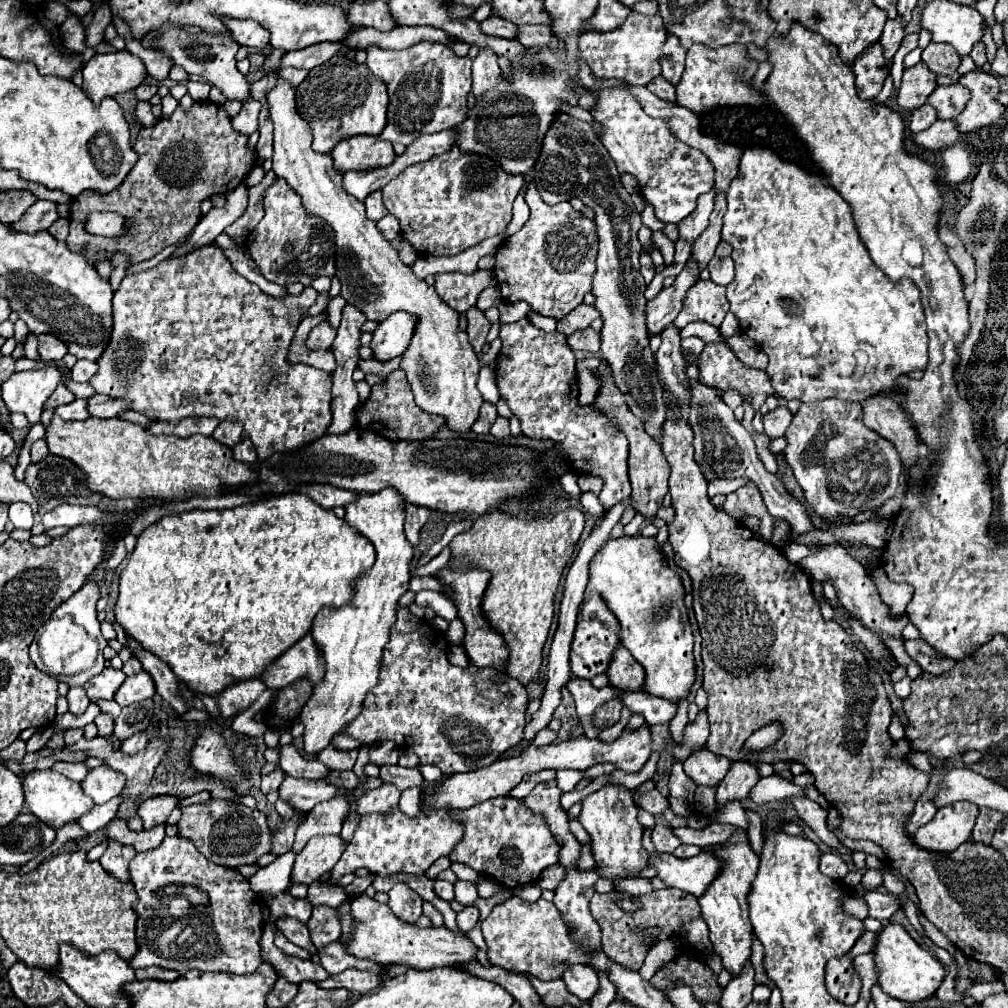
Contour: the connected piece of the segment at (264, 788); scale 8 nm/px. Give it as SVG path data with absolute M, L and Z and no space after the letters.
M275 768L269 776L263 778L263 782L261 782L261 792L263 792L263 794L269 794L269 792L277 790L279 784L281 784L281 780L283 780L283 770L281 770L281 768Z

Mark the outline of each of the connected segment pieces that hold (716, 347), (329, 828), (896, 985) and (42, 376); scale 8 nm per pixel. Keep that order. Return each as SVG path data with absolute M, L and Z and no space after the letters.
M707 344L697 364L705 386L717 386L721 390L735 388L743 398L753 402L755 410L759 410L765 398L773 394L769 374L765 370L743 366L727 344Z
M339 788L337 796L333 796L333 800L317 804L305 816L303 824L299 824L299 828L297 828L297 838L293 844L295 854L299 854L315 834L339 834L341 832L341 824L343 824L345 816L349 814L347 796L349 796L349 790Z
M885 924L877 932L873 956L877 956L877 976L881 990L903 1002L919 1002L935 994L945 976L943 964L935 960L927 950L923 950L901 924Z
M57 368L15 372L3 382L3 400L11 412L21 412L29 422L37 422L45 400L53 394L61 374Z

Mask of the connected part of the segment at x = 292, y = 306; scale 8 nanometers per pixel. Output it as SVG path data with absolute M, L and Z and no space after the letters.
M217 244L203 246L181 260L163 260L161 264L157 264L155 268L151 268L147 272L139 272L139 274L131 274L131 276L123 278L123 282L113 298L113 332L111 332L111 338L109 338L109 344L107 344L103 356L99 356L99 360L97 360L99 370L97 370L97 374L93 374L93 380L89 380L89 384L99 394L129 400L133 410L145 414L147 418L151 418L155 422L163 420L163 422L177 424L183 418L199 418L199 416L213 416L219 420L239 422L243 426L243 434L247 434L251 438L261 462L265 462L269 456L273 456L277 452L293 452L295 448L309 446L311 442L315 442L327 434L327 428L333 420L333 414L331 414L331 374L317 370L313 366L307 366L307 364L289 364L287 356L289 356L289 348L291 348L297 324L303 320L303 316L307 314L307 310L315 302L315 298L317 298L317 290L313 290L311 286L307 286L297 296L287 294L281 298L275 298L275 296L261 292L255 284L245 280L231 266L231 262L225 256L225 250L219 248Z

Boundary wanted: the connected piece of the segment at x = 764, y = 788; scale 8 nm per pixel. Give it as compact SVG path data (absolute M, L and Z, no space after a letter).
M777 774L761 778L753 788L751 788L751 798L757 804L767 804L773 800L783 800L783 798L793 798L793 796L805 796L805 790L791 780L785 780Z

